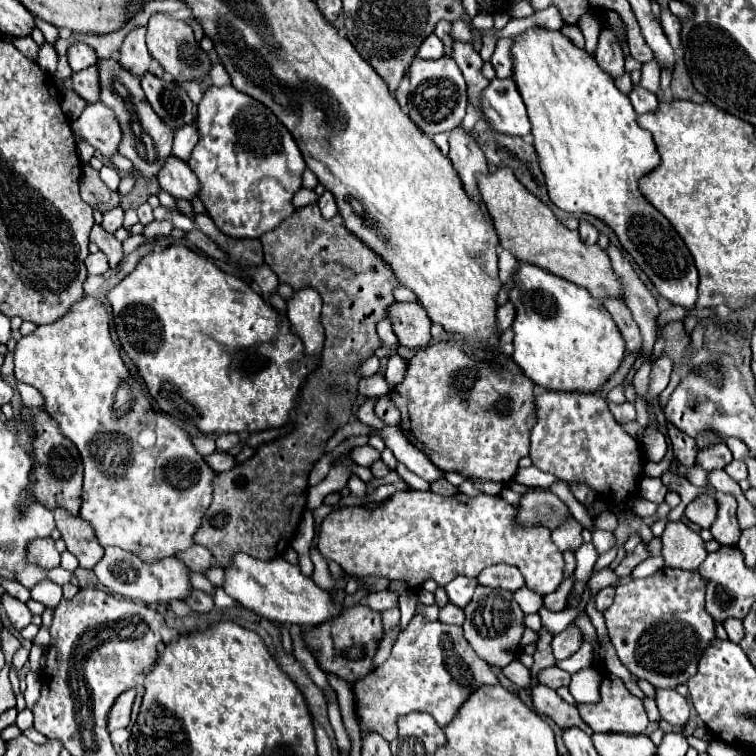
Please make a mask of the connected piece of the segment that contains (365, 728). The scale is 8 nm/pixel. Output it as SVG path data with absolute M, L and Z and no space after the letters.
M415 615L407 629L399 633L389 659L373 669L363 679L355 681L355 713L361 733L379 733L385 741L397 737L395 719L413 711L423 711L435 717L445 727L463 701L479 685L497 685L497 677L491 667L481 661L467 645L463 629L459 625L445 625L441 621L427 621L423 615Z

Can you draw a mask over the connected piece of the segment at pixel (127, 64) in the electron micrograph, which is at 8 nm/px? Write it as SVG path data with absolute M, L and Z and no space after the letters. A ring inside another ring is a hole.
M137 27L125 37L119 63L123 69L133 73L135 77L143 77L145 73L149 73L151 61L153 57L149 55L145 45L145 27Z

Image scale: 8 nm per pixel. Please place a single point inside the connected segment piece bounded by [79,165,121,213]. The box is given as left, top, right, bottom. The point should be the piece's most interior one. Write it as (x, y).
(94, 192)

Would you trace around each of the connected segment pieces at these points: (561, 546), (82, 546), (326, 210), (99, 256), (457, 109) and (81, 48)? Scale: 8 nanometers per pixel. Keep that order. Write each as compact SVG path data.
M571 519L571 521L567 521L567 525L563 525L563 529L557 529L555 533L551 533L551 541L557 545L557 549L561 553L565 553L565 551L575 553L579 549L579 545L583 543L581 531L583 531L583 527L575 519Z
M57 507L53 513L57 529L61 531L61 539L67 543L67 549L79 559L79 567L93 569L103 559L103 547L99 541L95 541L95 533L91 533L87 521L83 521L79 515L67 513L61 507Z
M325 191L325 193L319 197L317 205L319 205L321 215L323 215L325 219L331 219L333 215L337 215L337 203L335 203L335 197L333 197L329 191Z
M97 251L97 253L89 255L89 257L85 259L85 265L87 265L89 275L103 275L103 273L107 273L107 271L109 271L107 257L103 257L103 253L101 253L101 251Z
M441 57L435 61L415 59L409 67L409 117L427 135L451 131L465 117L467 85L461 69L453 59Z
M77 41L67 49L67 61L73 71L81 71L97 63L97 53L87 43Z

